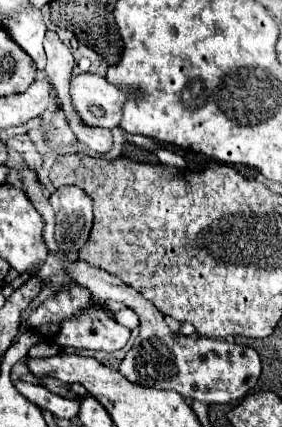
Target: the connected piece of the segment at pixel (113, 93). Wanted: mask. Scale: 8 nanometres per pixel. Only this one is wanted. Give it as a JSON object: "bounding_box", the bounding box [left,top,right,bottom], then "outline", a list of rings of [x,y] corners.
{"bounding_box":[70,73,128,127],"outline":[[[80,73],[72,77],[70,83],[70,95],[72,107],[82,119],[82,123],[88,123],[88,127],[116,127],[122,119],[122,103],[128,99],[124,91],[110,85],[104,77],[94,73]]]}

